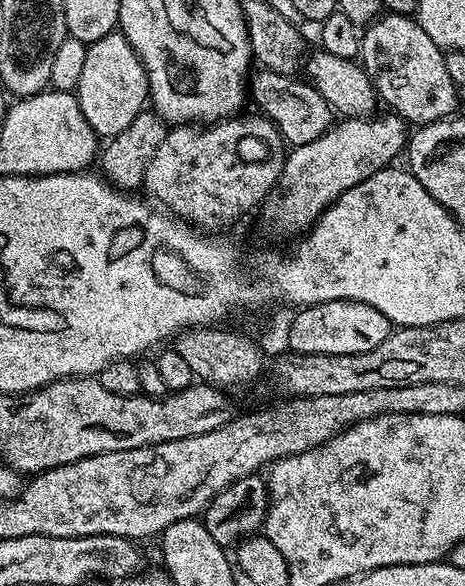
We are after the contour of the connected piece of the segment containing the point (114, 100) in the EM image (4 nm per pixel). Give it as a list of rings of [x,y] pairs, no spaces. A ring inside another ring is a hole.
[[[120,32],[89,43],[86,51],[88,57],[80,71],[80,84],[76,91],[80,112],[84,112],[84,120],[92,124],[99,139],[109,140],[124,132],[124,128],[128,128],[128,124],[132,124],[132,120],[136,120],[138,113],[147,105],[150,92],[148,76],[140,56],[136,56],[132,44],[128,44]]]

